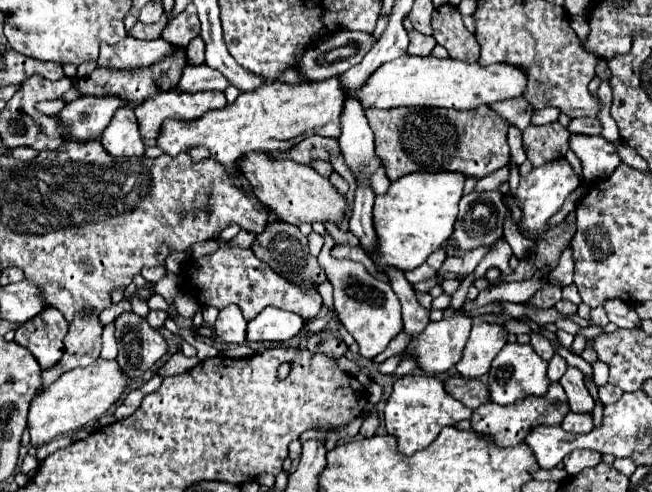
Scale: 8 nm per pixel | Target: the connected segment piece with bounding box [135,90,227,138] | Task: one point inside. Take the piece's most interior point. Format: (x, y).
(180, 105)

